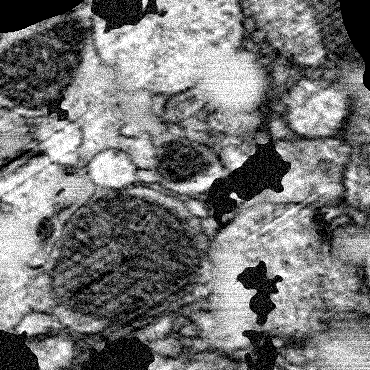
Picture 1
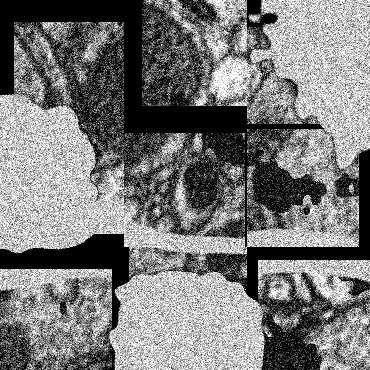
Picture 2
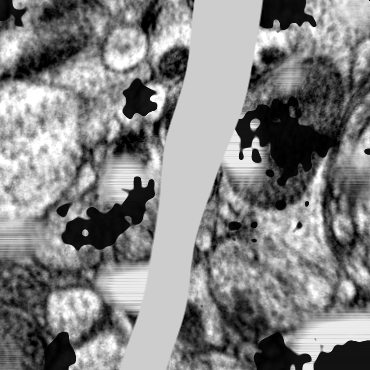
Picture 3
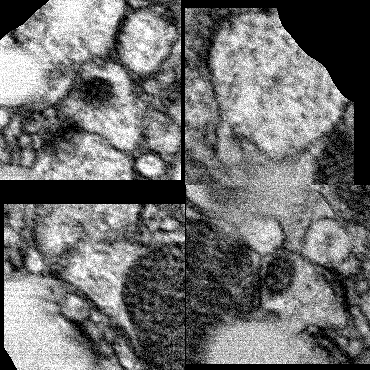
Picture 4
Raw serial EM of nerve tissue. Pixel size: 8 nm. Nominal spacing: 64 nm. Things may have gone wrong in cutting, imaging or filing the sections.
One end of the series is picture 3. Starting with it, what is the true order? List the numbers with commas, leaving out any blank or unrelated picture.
3, 4, 1, 2

